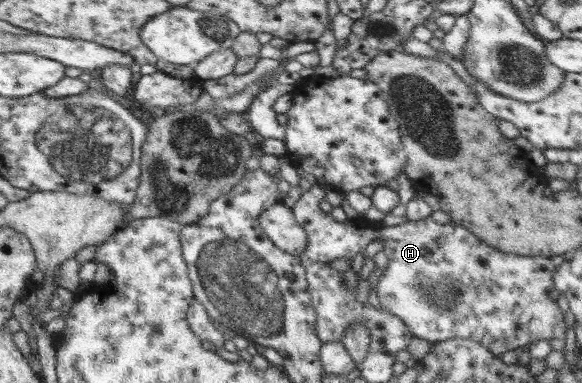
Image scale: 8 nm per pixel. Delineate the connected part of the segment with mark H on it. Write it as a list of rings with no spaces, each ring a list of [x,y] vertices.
[[[314,184],[308,190],[303,190],[297,203],[290,207],[297,223],[307,233],[307,246],[299,258],[304,263],[331,263],[335,259],[352,261],[354,256],[364,251],[369,243],[375,239],[381,239],[384,243],[382,251],[388,257],[387,269],[382,271],[376,286],[381,308],[399,316],[414,337],[431,343],[455,337],[473,339],[497,356],[539,339],[555,338],[563,341],[566,338],[564,313],[561,312],[557,303],[559,291],[553,285],[553,272],[556,266],[550,257],[503,253],[495,247],[489,247],[479,237],[475,237],[473,233],[457,225],[455,221],[443,225],[435,222],[431,216],[395,226],[387,226],[382,222],[370,222],[367,219],[363,219],[363,223],[360,220],[339,222],[331,213],[319,208],[323,190],[322,185]]]

